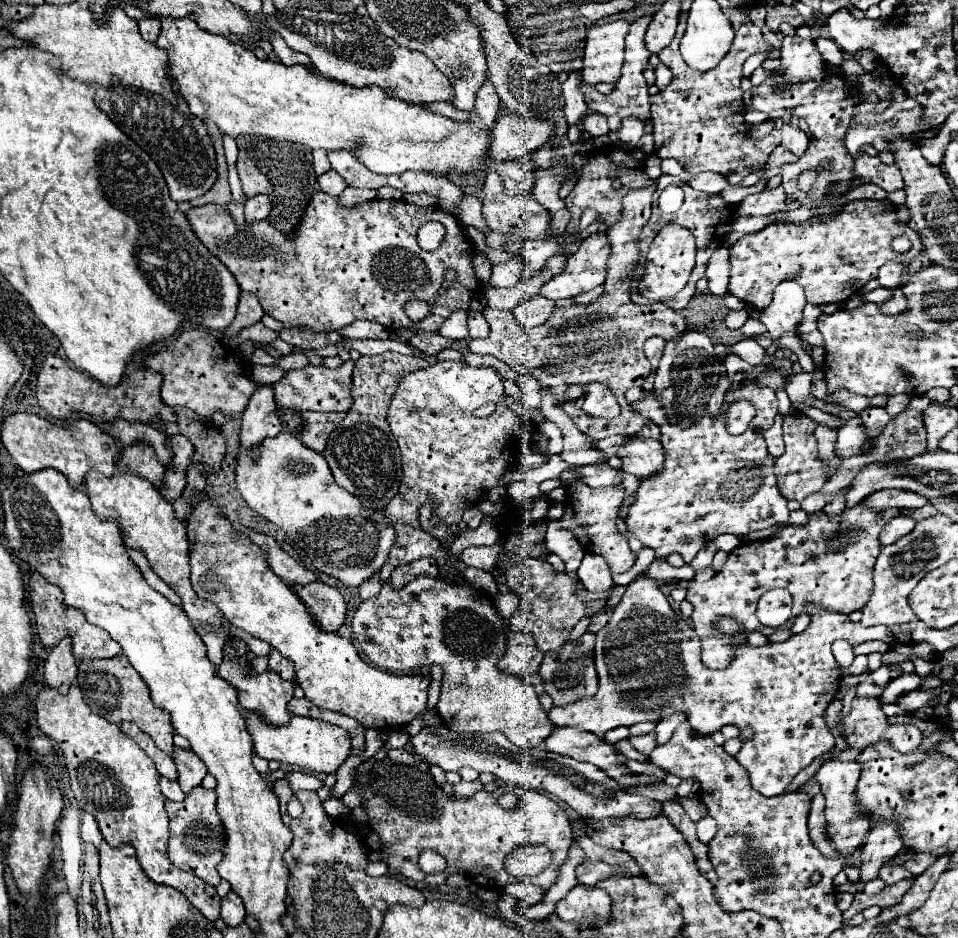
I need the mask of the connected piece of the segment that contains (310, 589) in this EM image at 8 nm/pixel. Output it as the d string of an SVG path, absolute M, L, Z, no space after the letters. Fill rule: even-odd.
M323 581L305 585L305 587L293 587L293 591L305 599L305 605L311 609L313 617L325 631L337 631L345 623L347 605L339 589L325 585Z

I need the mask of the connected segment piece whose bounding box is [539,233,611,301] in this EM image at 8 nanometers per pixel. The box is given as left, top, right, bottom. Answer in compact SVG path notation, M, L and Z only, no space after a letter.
M593 233L583 239L577 253L573 253L563 273L551 277L541 285L539 293L547 299L567 299L585 293L605 281L605 265L609 257L609 241L605 233Z

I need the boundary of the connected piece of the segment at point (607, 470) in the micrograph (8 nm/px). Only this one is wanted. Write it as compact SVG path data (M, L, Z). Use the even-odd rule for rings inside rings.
M581 465L571 469L579 481L591 485L591 487L605 487L605 485L619 485L621 477L615 469L605 465Z

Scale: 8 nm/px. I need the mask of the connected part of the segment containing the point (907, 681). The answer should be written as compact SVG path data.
M901 673L899 677L891 679L891 683L885 687L885 691L881 693L881 701L883 703L895 703L901 693L917 689L919 683L921 683L921 677L917 673Z

